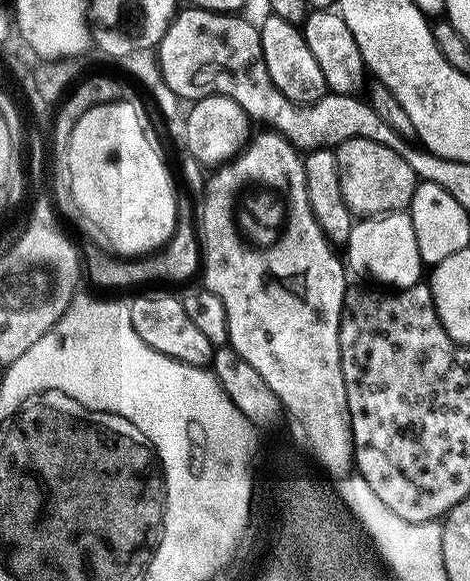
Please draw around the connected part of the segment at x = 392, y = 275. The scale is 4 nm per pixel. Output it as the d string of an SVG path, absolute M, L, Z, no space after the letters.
M390 211L386 215L359 218L350 230L344 251L349 270L359 271L360 274L375 279L370 280L375 284L397 289L415 286L421 280L418 278L422 275L424 264L420 249L416 249L416 233L412 230L412 221L406 211Z

